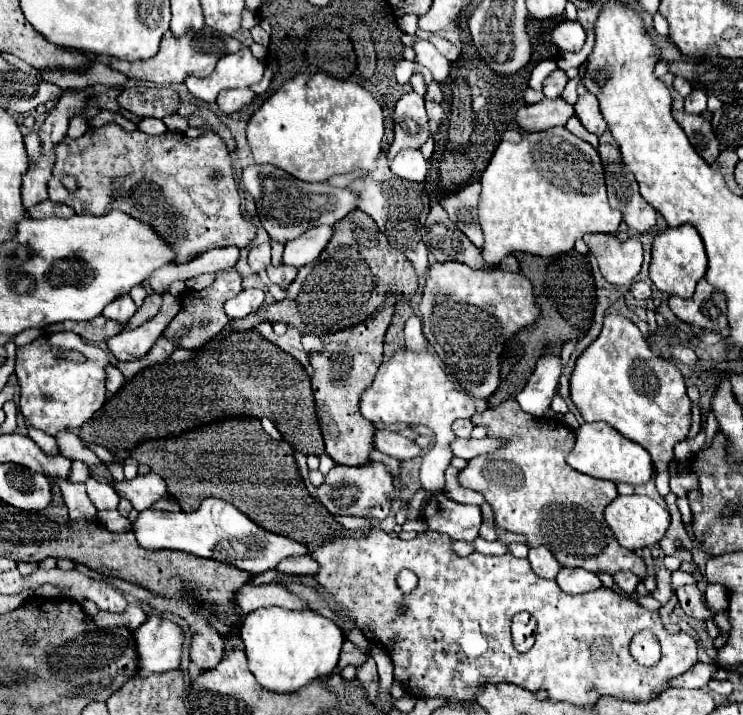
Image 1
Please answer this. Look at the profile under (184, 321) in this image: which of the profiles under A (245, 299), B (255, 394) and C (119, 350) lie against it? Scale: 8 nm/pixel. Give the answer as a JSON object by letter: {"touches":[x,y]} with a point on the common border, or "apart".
{"A":{"touches":[228,300]},"B":{"touches":[207,341]},"C":{"touches":[172,316]}}

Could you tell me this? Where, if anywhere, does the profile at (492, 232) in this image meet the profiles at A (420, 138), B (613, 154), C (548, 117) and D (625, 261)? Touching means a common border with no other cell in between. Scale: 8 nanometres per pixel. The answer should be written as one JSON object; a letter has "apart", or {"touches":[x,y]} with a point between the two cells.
{"A":"apart","B":{"touches":[605,185]},"C":{"touches":[551,127]},"D":{"touches":[597,232]}}

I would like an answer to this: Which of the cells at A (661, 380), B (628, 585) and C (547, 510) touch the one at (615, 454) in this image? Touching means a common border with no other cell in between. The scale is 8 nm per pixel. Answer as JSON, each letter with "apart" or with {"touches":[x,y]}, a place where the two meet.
{"A":{"touches":[628,438]},"B":"apart","C":{"touches":[583,472]}}

